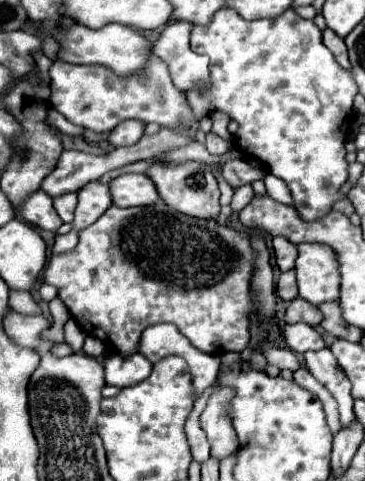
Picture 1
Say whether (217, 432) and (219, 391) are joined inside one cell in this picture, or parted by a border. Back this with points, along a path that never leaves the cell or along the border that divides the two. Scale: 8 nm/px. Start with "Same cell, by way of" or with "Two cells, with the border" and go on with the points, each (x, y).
Same cell, by way of (214, 429)

